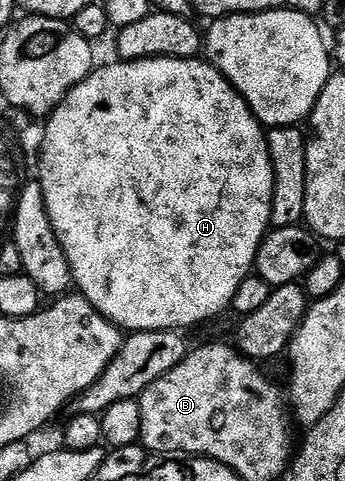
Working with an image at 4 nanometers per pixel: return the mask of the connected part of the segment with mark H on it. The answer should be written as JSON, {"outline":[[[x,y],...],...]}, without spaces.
{"outline":[[[159,56],[153,60],[125,60],[115,63],[108,64],[105,68],[97,67],[81,84],[74,86],[74,90],[70,90],[70,94],[66,94],[64,101],[52,112],[51,116],[47,117],[45,124],[48,125],[42,128],[42,153],[38,158],[38,161],[40,160],[38,183],[42,186],[46,210],[50,214],[50,222],[54,226],[58,242],[66,254],[66,262],[70,262],[72,283],[75,291],[79,295],[85,296],[111,324],[115,324],[117,328],[127,330],[129,333],[153,332],[154,330],[185,330],[184,328],[192,328],[195,324],[204,324],[207,320],[212,320],[215,316],[222,315],[224,311],[227,313],[232,307],[232,299],[238,290],[238,286],[242,286],[242,282],[246,277],[253,275],[256,267],[256,255],[262,246],[265,236],[270,231],[272,222],[274,170],[272,169],[272,159],[268,153],[266,128],[265,125],[256,119],[256,115],[252,113],[250,106],[241,98],[234,85],[213,64],[208,63],[207,59],[171,60],[165,56]]]}

